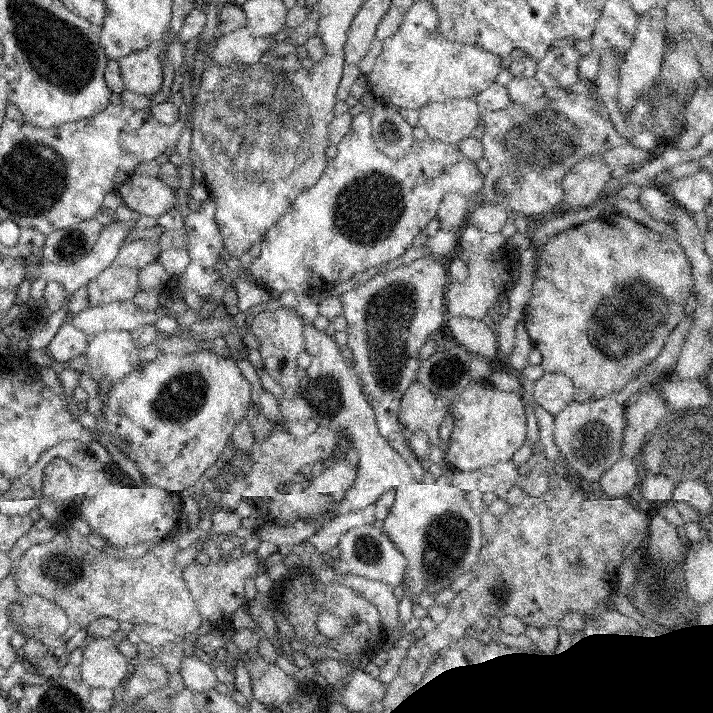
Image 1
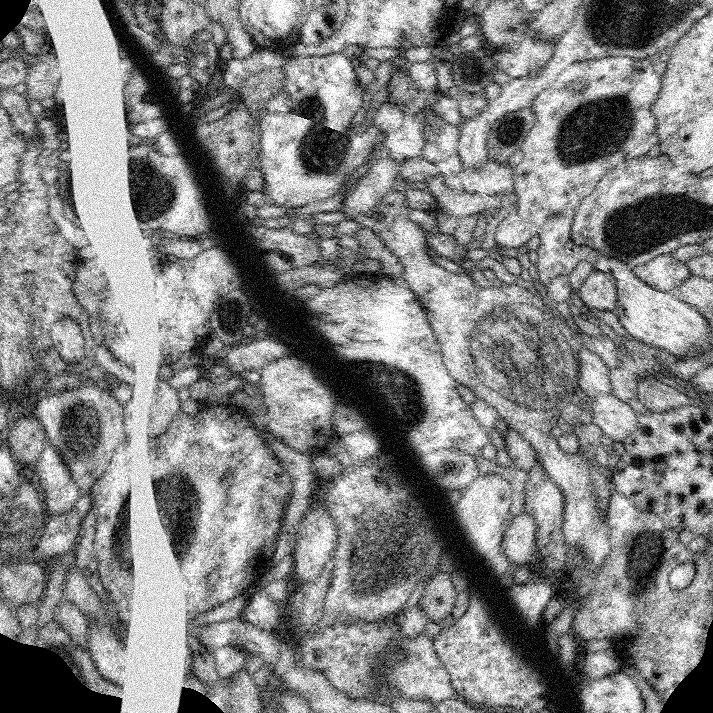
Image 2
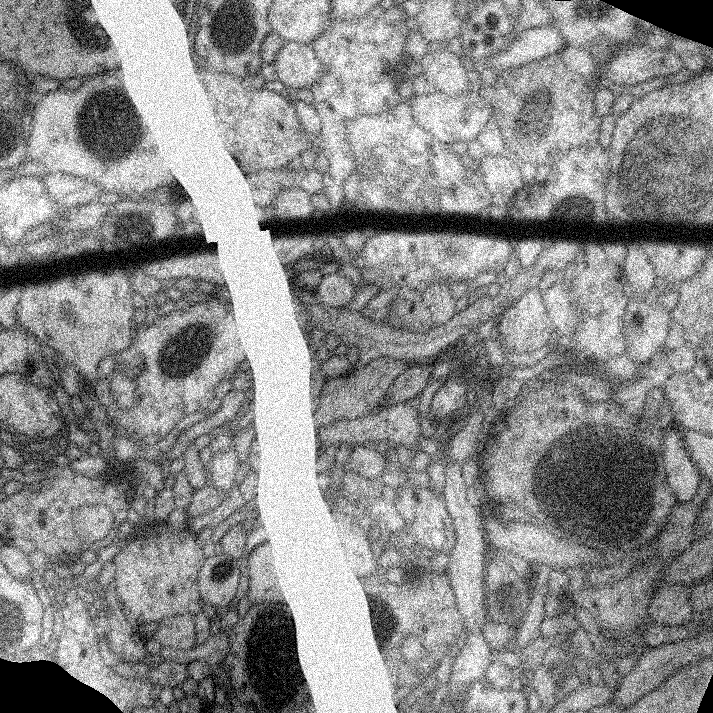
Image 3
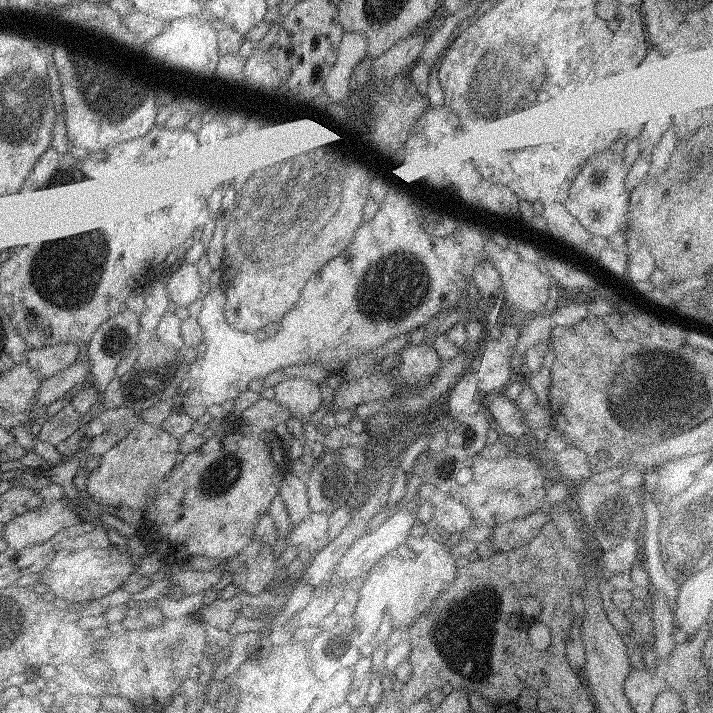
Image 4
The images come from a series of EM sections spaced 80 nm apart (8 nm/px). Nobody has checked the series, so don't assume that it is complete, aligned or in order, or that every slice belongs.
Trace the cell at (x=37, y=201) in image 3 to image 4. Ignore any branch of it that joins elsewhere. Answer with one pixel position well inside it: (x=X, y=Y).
(x=16, y=392)

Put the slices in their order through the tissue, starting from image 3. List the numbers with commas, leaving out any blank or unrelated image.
3, 4, 1, 2

